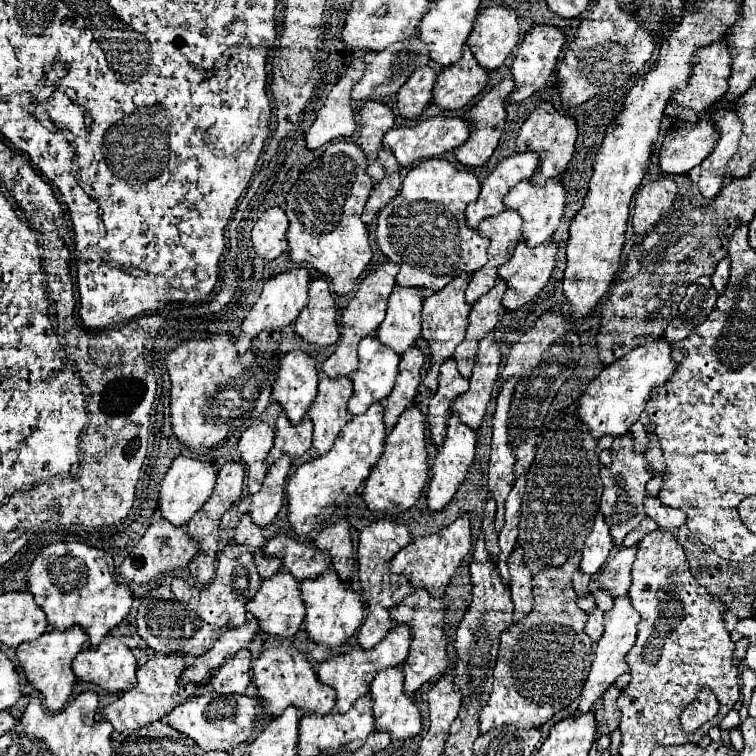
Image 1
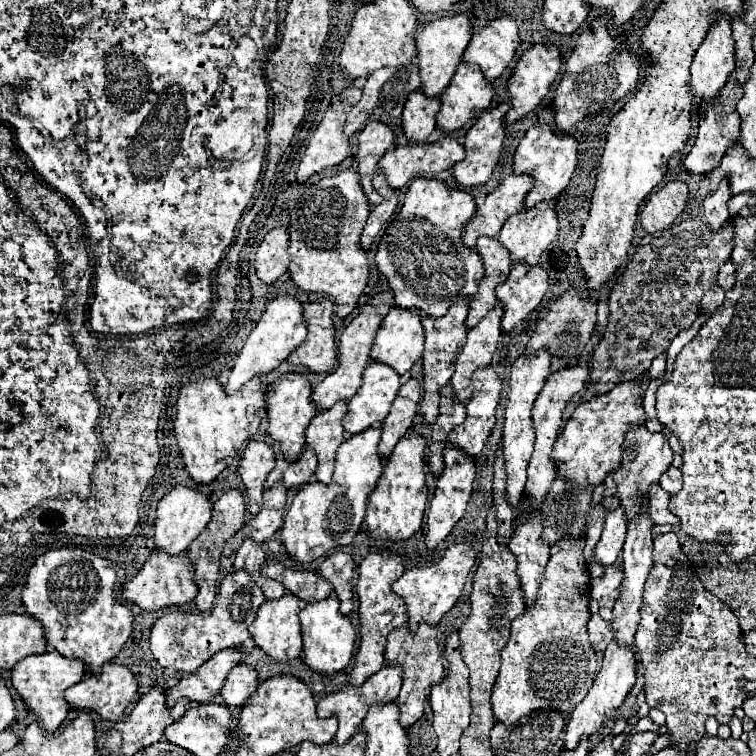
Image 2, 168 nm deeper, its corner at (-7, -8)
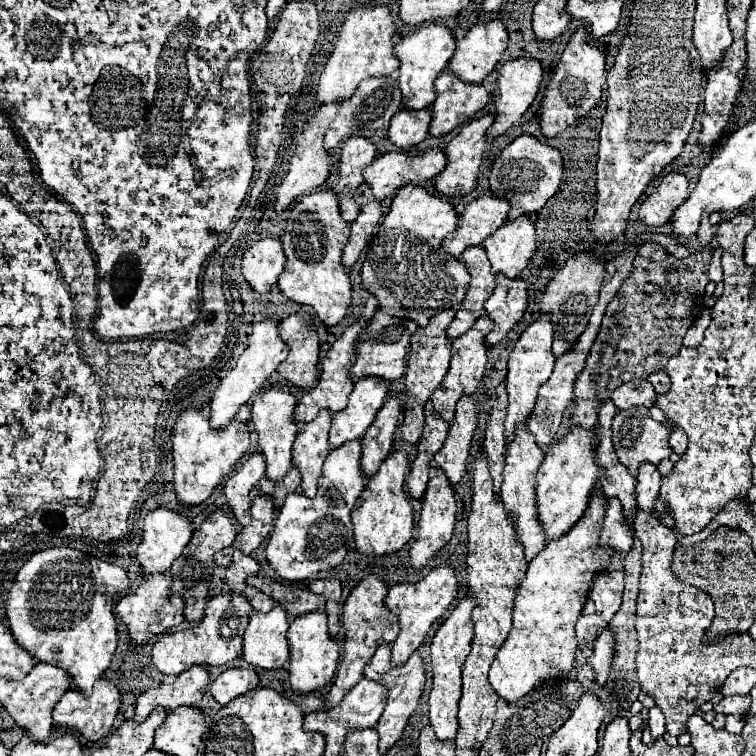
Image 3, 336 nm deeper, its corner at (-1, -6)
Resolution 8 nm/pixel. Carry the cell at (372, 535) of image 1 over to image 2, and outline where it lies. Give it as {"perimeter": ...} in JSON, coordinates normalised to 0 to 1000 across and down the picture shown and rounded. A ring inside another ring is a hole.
{"perimeter":[[[488,730],[478,749],[475,749],[475,836],[478,836],[478,849],[475,849],[475,862],[470,868],[470,881],[464,886],[464,897],[462,905],[464,907],[478,907],[480,899],[485,899],[485,894],[496,892],[507,878],[509,878],[509,847],[515,841],[515,836],[525,828],[536,828],[538,825],[538,802],[533,796],[533,791],[528,791],[520,780],[517,772],[536,757],[536,738],[520,730]]]}

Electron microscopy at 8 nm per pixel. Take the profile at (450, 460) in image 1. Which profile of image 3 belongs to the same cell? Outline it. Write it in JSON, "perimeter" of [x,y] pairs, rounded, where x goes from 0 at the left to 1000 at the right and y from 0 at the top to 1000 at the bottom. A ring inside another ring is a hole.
{"perimeter":[[[570,622],[567,630],[570,632],[565,638],[565,651],[560,656],[560,672],[557,672],[557,683],[554,683],[554,690],[552,690],[552,696],[554,696],[552,698],[552,709],[549,709],[549,717],[544,720],[544,728],[541,728],[544,746],[552,754],[562,751],[567,738],[575,730],[581,730],[597,714],[599,696],[602,696],[602,651],[599,651],[589,624]]]}

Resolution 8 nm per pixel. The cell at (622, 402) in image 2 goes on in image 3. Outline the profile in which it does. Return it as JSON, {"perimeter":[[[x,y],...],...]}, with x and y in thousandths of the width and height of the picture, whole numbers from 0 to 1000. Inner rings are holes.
{"perimeter":[[[761,566],[742,585],[731,587],[721,601],[721,608],[710,624],[710,672],[724,717],[737,714],[755,701],[755,696],[771,683],[782,648],[792,646],[800,624],[787,614],[784,606],[790,590],[787,574],[787,569],[779,571],[774,566]]]}

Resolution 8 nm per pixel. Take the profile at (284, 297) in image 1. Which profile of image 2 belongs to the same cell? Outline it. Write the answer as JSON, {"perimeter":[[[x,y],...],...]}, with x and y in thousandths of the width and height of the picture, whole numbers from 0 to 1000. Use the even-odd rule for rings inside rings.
{"perimeter":[[[374,389],[366,392],[364,397],[356,399],[353,410],[348,413],[345,423],[329,442],[324,460],[313,471],[313,479],[306,489],[306,497],[300,503],[300,519],[313,519],[327,503],[332,503],[337,495],[353,495],[364,489],[396,455],[401,455],[406,444],[406,426],[401,418],[401,402],[388,392],[388,389]]]}

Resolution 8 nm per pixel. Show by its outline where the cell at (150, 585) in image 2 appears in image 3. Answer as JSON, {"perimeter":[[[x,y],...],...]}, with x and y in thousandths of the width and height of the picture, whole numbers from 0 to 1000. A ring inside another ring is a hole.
{"perimeter":[[[202,759],[202,765],[189,767],[189,772],[176,786],[155,794],[152,812],[165,823],[176,857],[192,854],[200,844],[216,839],[224,831],[237,828],[242,823],[245,796],[239,788],[224,788],[224,778],[226,778],[226,762],[224,759]]]}

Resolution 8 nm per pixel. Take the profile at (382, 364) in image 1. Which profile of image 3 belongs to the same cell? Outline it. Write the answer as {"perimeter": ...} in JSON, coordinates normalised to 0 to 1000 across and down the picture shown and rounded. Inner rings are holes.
{"perimeter":[[[478,500],[464,524],[456,542],[440,548],[435,587],[438,593],[454,590],[456,585],[480,579],[483,569],[496,556],[496,548],[507,537],[512,526],[512,508],[504,500]]]}

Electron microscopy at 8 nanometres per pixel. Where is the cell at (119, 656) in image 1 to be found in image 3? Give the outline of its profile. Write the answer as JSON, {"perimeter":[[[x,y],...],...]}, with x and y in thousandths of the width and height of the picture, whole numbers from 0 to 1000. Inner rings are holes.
{"perimeter":[[[131,897],[126,902],[126,907],[123,907],[123,918],[120,921],[110,921],[104,913],[86,915],[86,921],[75,929],[75,934],[70,939],[70,958],[73,958],[73,963],[99,966],[110,976],[115,976],[118,981],[131,981],[147,968],[147,960],[149,960],[149,955],[155,950],[157,934],[160,934],[157,913],[144,899]]]}

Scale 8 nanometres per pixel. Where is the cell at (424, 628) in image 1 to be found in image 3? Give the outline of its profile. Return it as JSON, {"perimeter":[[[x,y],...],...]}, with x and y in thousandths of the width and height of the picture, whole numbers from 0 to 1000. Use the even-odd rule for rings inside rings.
{"perimeter":[[[501,854],[493,873],[483,881],[480,892],[493,899],[493,902],[501,902],[501,905],[509,905],[512,910],[512,926],[509,926],[509,939],[499,955],[499,971],[501,971],[501,992],[504,997],[509,997],[530,974],[541,947],[546,944],[546,939],[552,937],[554,931],[554,921],[560,915],[560,907],[562,907],[562,886],[560,886],[560,873],[554,868],[554,862],[549,862],[536,881],[528,881],[528,884],[520,884],[517,881],[517,857],[515,854]]]}

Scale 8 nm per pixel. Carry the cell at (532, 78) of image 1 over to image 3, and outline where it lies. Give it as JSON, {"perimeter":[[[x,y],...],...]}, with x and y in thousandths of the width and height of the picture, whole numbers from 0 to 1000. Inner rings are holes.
{"perimeter":[[[681,77],[681,79],[671,79],[663,90],[660,90],[660,101],[657,101],[657,119],[655,119],[655,161],[652,167],[644,172],[644,183],[655,183],[663,180],[665,175],[671,175],[694,148],[697,143],[705,138],[713,114],[716,114],[716,101],[718,101],[718,90],[710,79],[702,77]]]}

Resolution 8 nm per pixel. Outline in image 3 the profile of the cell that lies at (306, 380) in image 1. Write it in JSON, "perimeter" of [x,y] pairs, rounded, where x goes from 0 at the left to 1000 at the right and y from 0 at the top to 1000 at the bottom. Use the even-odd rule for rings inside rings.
{"perimeter":[[[356,513],[332,537],[332,558],[335,569],[340,571],[343,598],[351,603],[353,611],[351,630],[358,638],[372,638],[372,632],[377,632],[380,622],[385,619],[385,590],[396,569],[396,561],[385,556],[388,542],[390,542],[390,524],[380,513]]]}

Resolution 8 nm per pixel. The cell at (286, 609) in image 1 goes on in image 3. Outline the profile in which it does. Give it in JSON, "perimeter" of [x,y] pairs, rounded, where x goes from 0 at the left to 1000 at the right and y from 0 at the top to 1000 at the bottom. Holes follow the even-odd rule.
{"perimeter":[[[366,799],[358,810],[335,810],[321,841],[321,870],[332,881],[369,886],[382,873],[380,812]]]}

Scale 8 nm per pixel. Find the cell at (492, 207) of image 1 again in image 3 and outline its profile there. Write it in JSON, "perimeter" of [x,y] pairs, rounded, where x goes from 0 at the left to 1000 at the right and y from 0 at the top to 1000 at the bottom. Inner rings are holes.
{"perimeter":[[[639,259],[620,267],[607,286],[607,299],[599,310],[586,315],[586,331],[602,341],[620,325],[634,325],[639,317],[652,310],[663,296],[671,294],[673,267],[652,259]]]}

